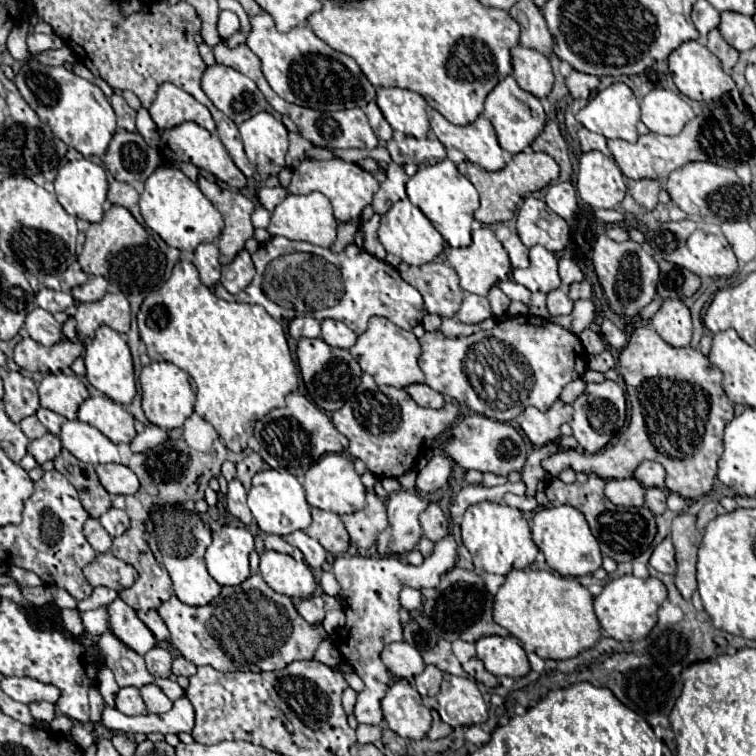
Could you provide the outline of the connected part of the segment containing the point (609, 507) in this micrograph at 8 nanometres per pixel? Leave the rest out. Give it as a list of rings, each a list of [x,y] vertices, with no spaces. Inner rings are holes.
[[[589,474],[589,480],[585,484],[581,482],[573,482],[573,484],[565,484],[561,480],[553,480],[547,486],[547,498],[553,506],[561,506],[561,504],[569,504],[577,510],[581,510],[585,514],[585,520],[591,526],[593,536],[597,538],[601,552],[605,556],[611,556],[615,562],[629,562],[633,558],[637,558],[655,538],[657,526],[655,526],[655,516],[651,514],[651,510],[647,506],[641,508],[625,508],[625,506],[617,506],[613,502],[609,502],[603,494],[605,488],[605,480]]]

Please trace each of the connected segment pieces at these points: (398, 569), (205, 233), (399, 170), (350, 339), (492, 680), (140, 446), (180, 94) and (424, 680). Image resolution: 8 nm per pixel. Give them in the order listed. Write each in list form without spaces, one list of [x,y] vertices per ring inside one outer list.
[[[445,536],[443,540],[435,542],[435,550],[431,556],[423,560],[421,566],[413,566],[407,562],[401,562],[397,556],[341,556],[333,564],[333,574],[337,582],[341,584],[339,600],[345,608],[347,622],[337,634],[337,648],[343,656],[343,660],[359,674],[359,678],[365,682],[365,688],[357,694],[355,704],[355,718],[359,724],[379,726],[383,722],[379,700],[385,696],[389,688],[389,672],[385,664],[381,662],[379,654],[385,644],[401,642],[403,640],[403,628],[399,620],[399,592],[405,586],[411,588],[435,588],[439,584],[439,576],[453,568],[457,562],[457,544],[453,536]]]
[[[159,166],[145,182],[145,190],[139,198],[141,206],[141,216],[145,224],[157,232],[165,244],[177,248],[177,250],[187,250],[193,252],[197,244],[201,242],[213,242],[221,234],[223,218],[221,212],[201,194],[199,186],[191,182],[181,170],[171,168],[171,166]]]
[[[391,162],[389,168],[385,170],[385,178],[379,182],[377,192],[373,194],[373,208],[375,212],[379,212],[381,216],[391,208],[393,202],[407,198],[405,194],[405,184],[407,184],[409,176],[405,174],[403,166]]]
[[[337,320],[321,322],[321,338],[333,348],[351,348],[353,342],[357,342],[357,334]]]
[[[471,658],[469,662],[465,662],[465,664],[463,664],[463,670],[465,670],[469,676],[473,676],[477,682],[485,684],[487,688],[495,688],[495,686],[499,684],[499,680],[497,680],[491,672],[485,670],[485,666],[483,666],[483,662],[481,662],[479,658]]]
[[[149,424],[149,426],[145,428],[145,432],[141,432],[141,434],[137,434],[137,436],[133,438],[133,442],[131,442],[131,452],[141,454],[141,452],[145,452],[145,450],[149,450],[149,448],[159,446],[159,444],[165,442],[165,440],[167,440],[167,432],[161,430],[161,428],[157,428],[157,426],[153,426],[153,424]]]
[[[171,82],[159,86],[157,98],[151,104],[149,114],[159,130],[171,130],[173,126],[179,126],[183,122],[195,122],[207,128],[211,134],[215,132],[215,122],[209,110],[203,104],[199,104],[191,94],[187,94],[183,88]]]
[[[427,666],[419,676],[415,676],[415,688],[421,696],[435,696],[441,686],[441,670],[435,666]]]

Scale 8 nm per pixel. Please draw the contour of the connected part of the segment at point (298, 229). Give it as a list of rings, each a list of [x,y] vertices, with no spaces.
[[[311,192],[305,196],[289,194],[281,204],[275,206],[271,214],[271,224],[267,230],[271,236],[285,236],[289,240],[303,240],[315,246],[329,248],[337,238],[337,220],[333,216],[331,202],[321,192]]]

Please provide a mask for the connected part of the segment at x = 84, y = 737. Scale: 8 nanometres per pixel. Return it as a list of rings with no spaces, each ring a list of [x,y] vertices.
[[[73,726],[71,728],[71,738],[79,748],[89,748],[89,742],[93,742],[93,736],[89,734],[89,730],[85,726]]]

